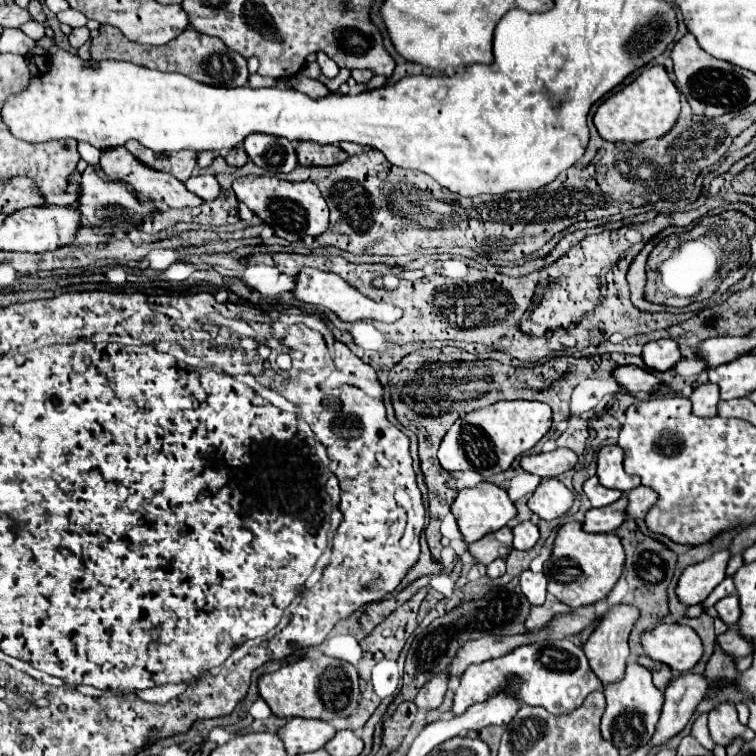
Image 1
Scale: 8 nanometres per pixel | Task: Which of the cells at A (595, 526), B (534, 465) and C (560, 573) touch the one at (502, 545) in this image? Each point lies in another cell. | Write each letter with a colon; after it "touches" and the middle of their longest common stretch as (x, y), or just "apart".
A: apart
B: apart
C: apart

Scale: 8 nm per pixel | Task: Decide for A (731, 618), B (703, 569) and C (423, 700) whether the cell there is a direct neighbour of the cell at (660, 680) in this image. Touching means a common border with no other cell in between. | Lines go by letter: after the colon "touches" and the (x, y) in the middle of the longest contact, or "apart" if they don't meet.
A: apart
B: apart
C: apart

